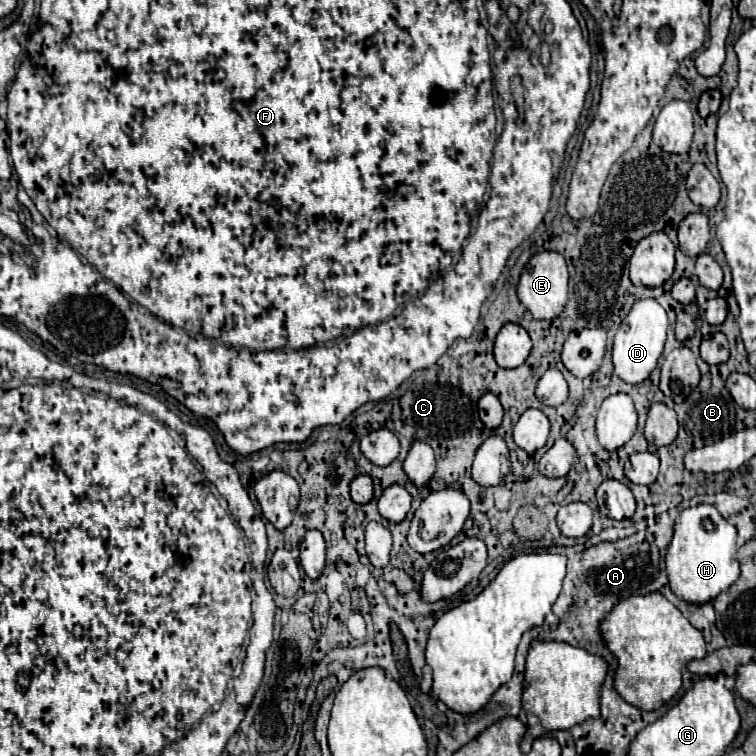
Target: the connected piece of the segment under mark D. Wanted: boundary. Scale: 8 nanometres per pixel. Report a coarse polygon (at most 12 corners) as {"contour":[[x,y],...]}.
{"contour":[[640,299],[612,345],[614,373],[642,383],[658,365],[668,315]]}

